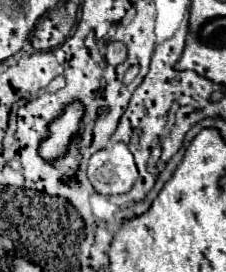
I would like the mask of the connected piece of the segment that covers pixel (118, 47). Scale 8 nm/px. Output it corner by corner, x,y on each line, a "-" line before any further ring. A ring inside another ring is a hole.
114,41
114,43
108,45
106,57
108,57
108,63
110,63
110,65
120,65
120,63
126,61
126,57
128,57
128,49
126,49
124,43

